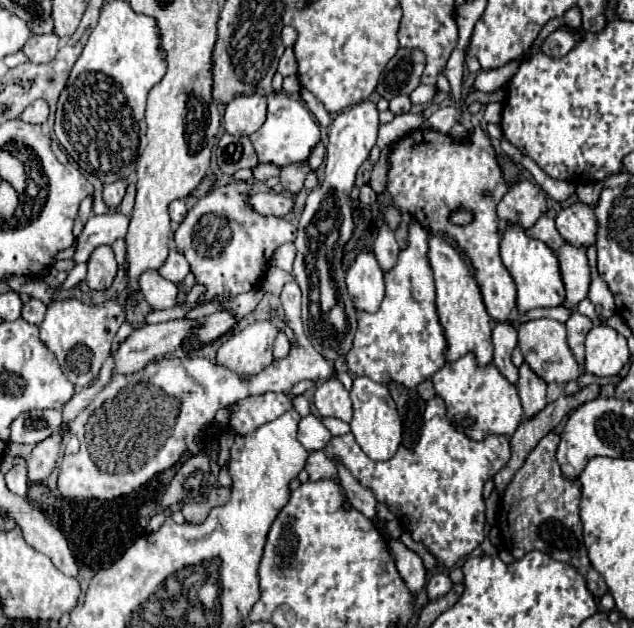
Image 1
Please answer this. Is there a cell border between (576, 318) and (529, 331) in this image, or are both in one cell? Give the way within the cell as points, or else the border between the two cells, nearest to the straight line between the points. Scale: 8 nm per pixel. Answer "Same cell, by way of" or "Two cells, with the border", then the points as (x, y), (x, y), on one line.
Two cells, with the border (565, 323), (570, 350), (574, 353), (582, 369)

